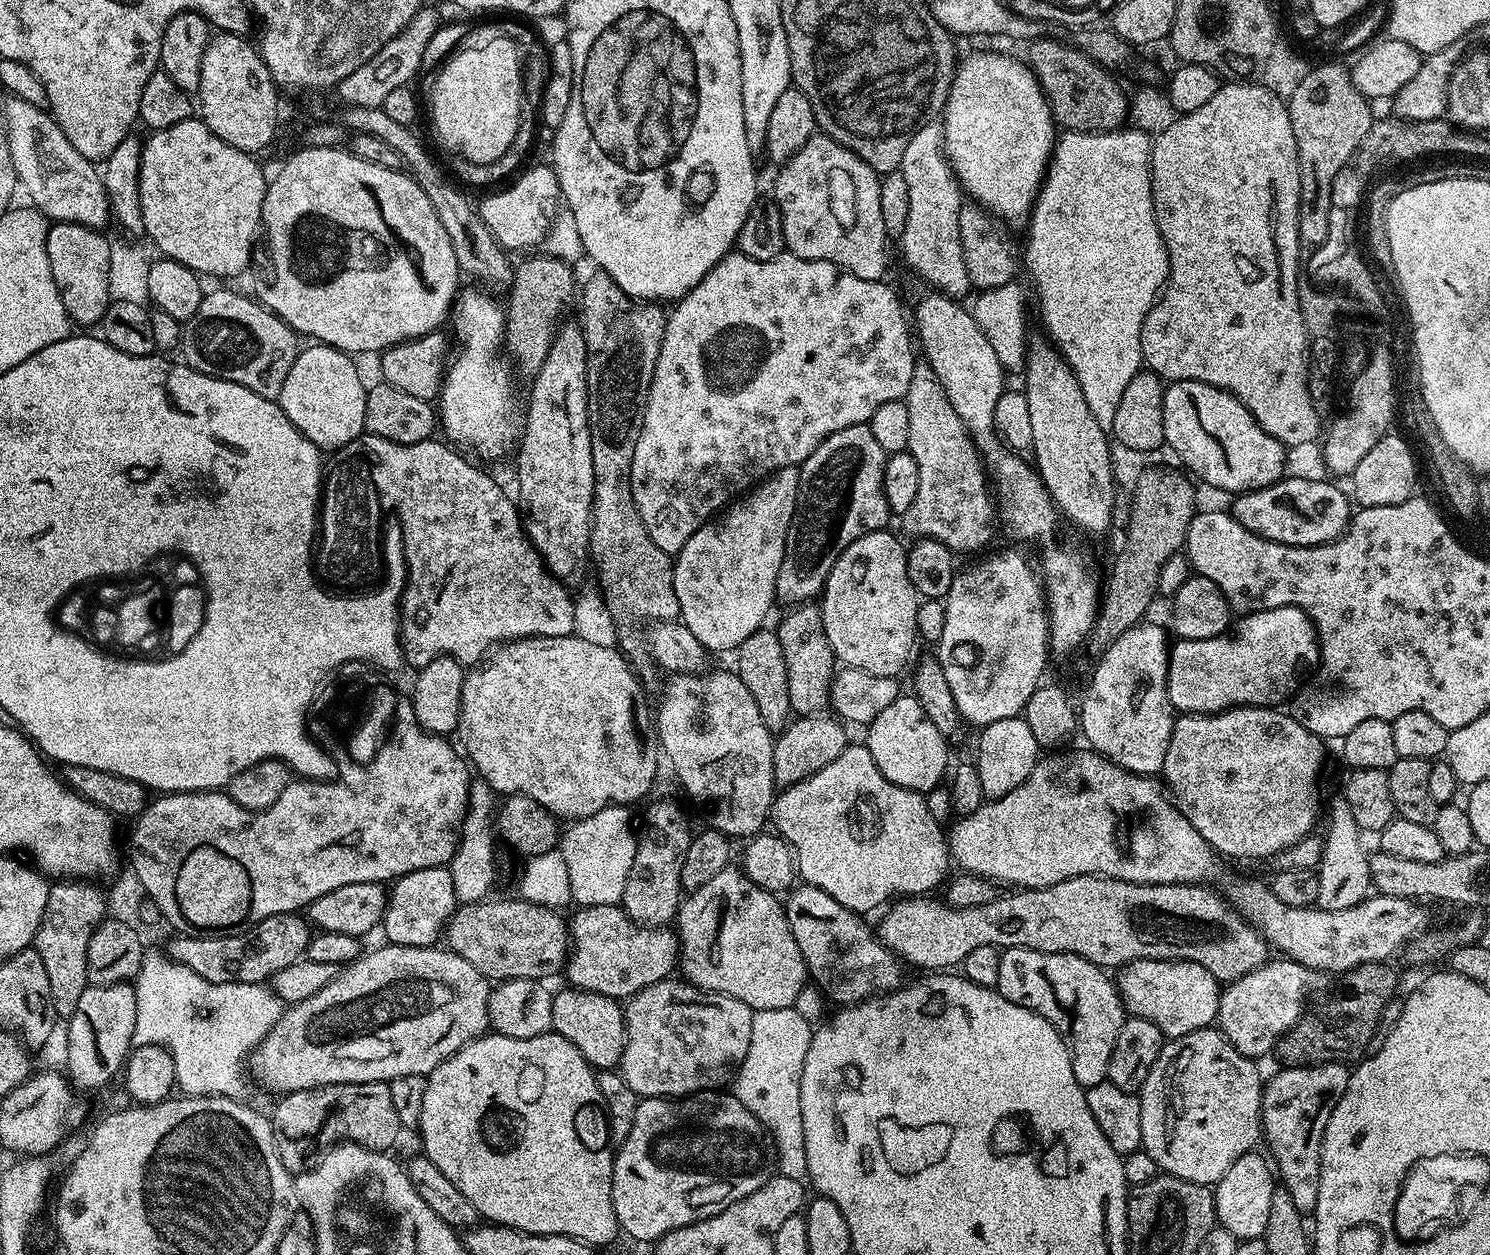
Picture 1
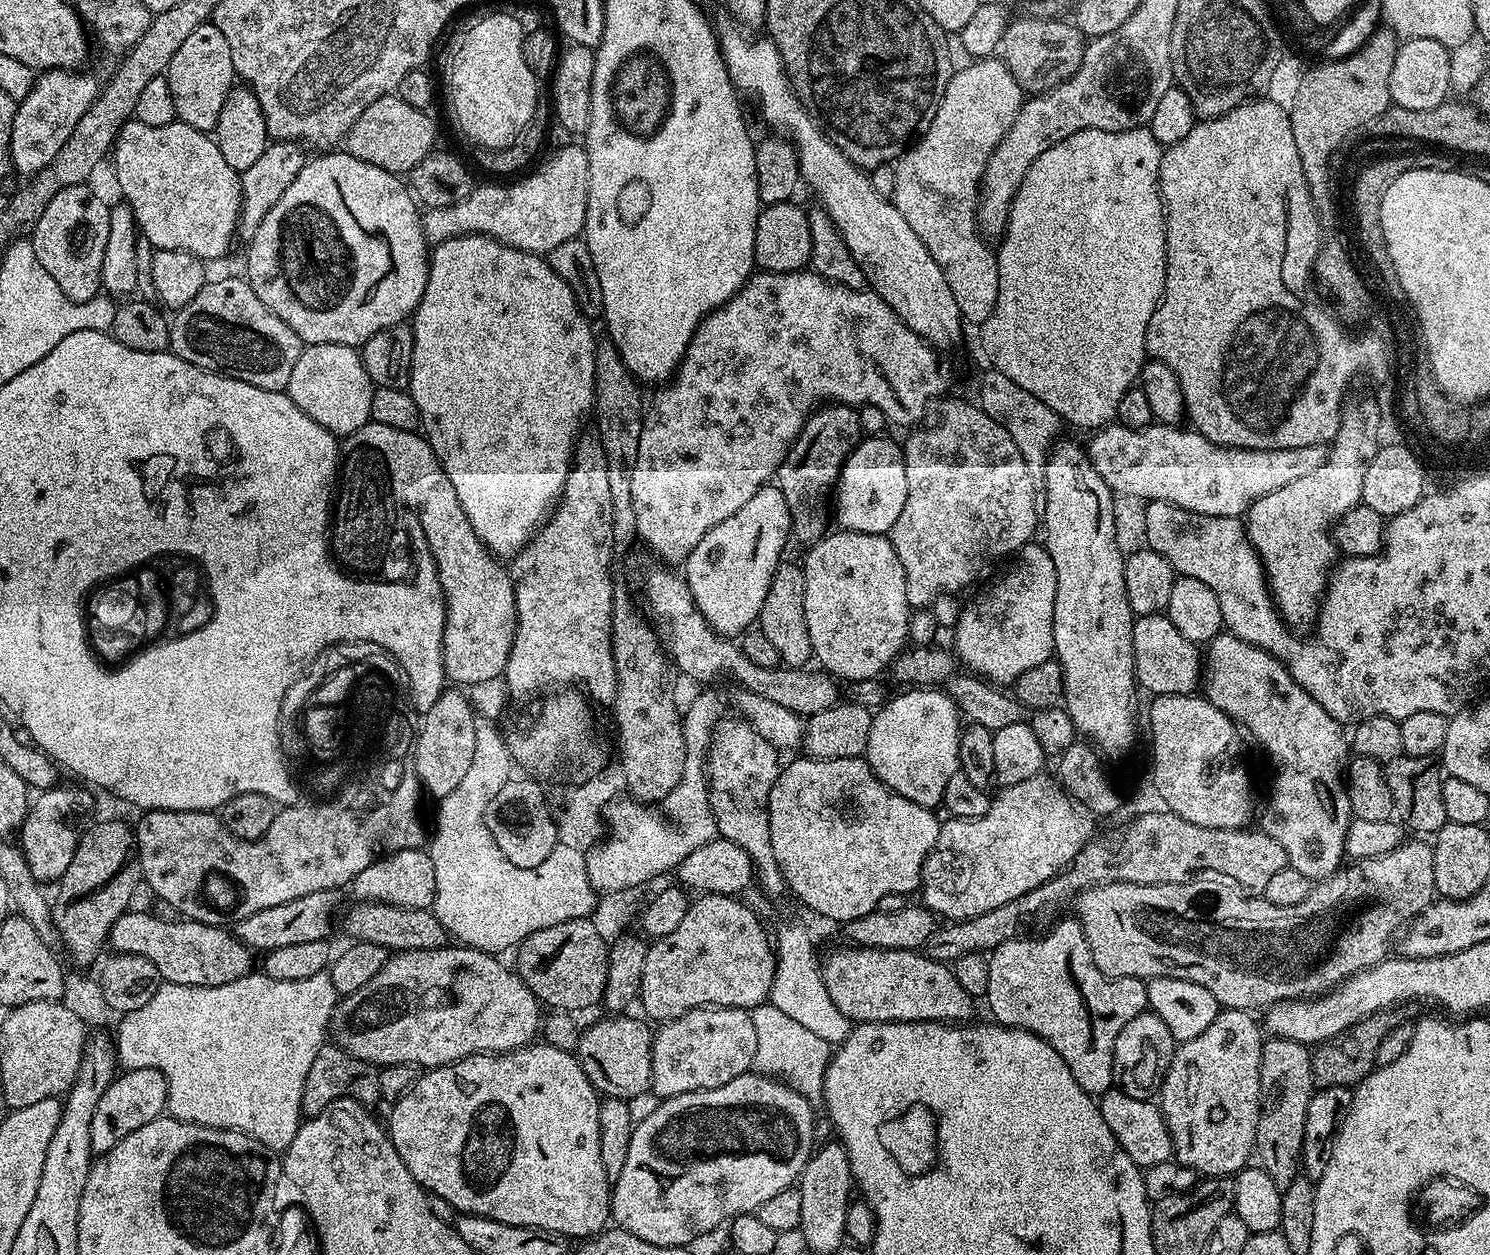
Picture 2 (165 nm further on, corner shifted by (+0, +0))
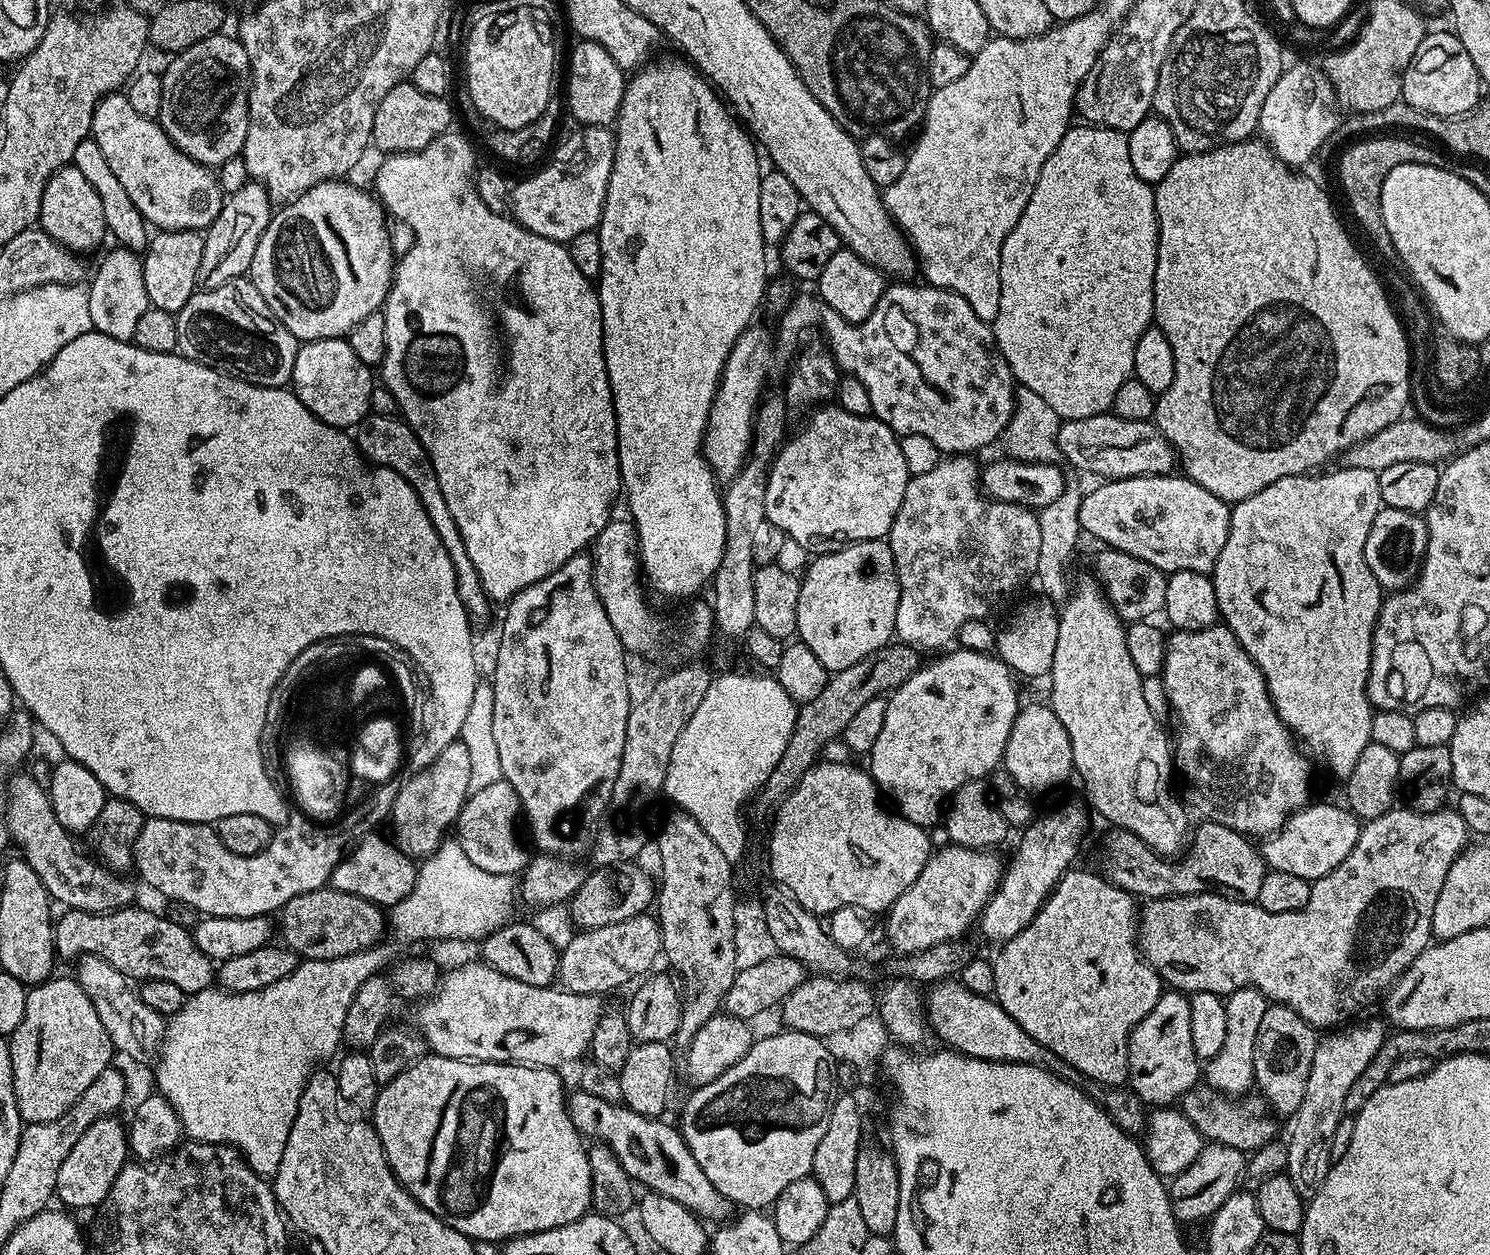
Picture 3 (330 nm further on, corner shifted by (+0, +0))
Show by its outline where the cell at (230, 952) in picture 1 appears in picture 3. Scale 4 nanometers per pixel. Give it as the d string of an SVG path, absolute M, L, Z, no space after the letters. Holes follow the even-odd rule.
M129 906L120 908L116 912L77 912L75 910L65 911L64 917L57 919L54 924L54 935L56 937L56 954L61 961L75 961L81 956L97 956L106 962L110 962L110 966L114 966L114 970L118 970L122 975L127 976L133 982L143 982L145 980L161 980L162 982L171 982L173 986L178 986L178 990L182 990L186 994L201 992L207 988L213 987L214 981L218 976L217 965L206 954L202 954L202 950L198 950L198 946L194 942L191 931L180 924L175 924L172 920L167 920L164 916L159 916L156 912L147 912L144 908L136 908L137 906Z

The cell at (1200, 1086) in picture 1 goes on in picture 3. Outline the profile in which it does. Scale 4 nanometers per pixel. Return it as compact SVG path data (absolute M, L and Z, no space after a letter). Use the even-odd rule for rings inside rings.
M1243 988L1232 993L1226 1000L1226 1042L1214 1059L1207 1061L1202 1076L1207 1087L1225 1096L1239 1098L1249 1091L1254 1084L1254 1038L1258 1038L1258 1025L1262 1014L1266 1014L1269 1001L1258 990Z

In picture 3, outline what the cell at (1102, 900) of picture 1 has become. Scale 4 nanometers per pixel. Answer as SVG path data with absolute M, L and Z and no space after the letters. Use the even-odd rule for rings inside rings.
M1393 806L1386 814L1367 821L1360 829L1360 837L1350 850L1346 862L1342 862L1330 874L1311 881L1312 889L1306 906L1298 910L1290 910L1282 914L1274 914L1266 910L1260 904L1249 902L1243 898L1233 898L1221 894L1216 890L1201 890L1191 892L1188 896L1167 896L1161 900L1149 900L1139 909L1138 912L1138 947L1147 960L1149 966L1160 976L1161 981L1169 989L1185 994L1194 992L1209 992L1221 998L1227 998L1232 993L1243 988L1253 988L1274 1004L1284 1004L1290 1010L1294 1010L1313 1028L1317 1030L1332 1030L1341 1022L1348 1022L1355 1012L1363 1010L1367 1004L1372 1004L1387 993L1388 989L1396 983L1396 979L1403 974L1426 950L1428 945L1433 943L1432 919L1434 918L1434 902L1438 902L1438 894L1442 890L1442 882L1446 882L1446 873L1450 866L1459 858L1460 853L1470 843L1470 833L1466 822L1460 817L1459 811L1445 806L1439 812L1415 812L1407 806Z

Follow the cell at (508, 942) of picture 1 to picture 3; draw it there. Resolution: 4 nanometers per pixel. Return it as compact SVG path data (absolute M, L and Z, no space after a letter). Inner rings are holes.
M331 886L298 894L290 898L290 902L286 902L278 912L278 936L283 947L292 949L297 956L306 960L333 960L375 948L383 941L380 939L384 936L384 924L386 928L386 912L381 905L366 898L358 898L358 894L346 894Z

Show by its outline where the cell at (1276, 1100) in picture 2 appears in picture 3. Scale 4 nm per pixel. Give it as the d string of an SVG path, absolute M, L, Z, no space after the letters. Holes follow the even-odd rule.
M1269 1003L1266 1014L1262 1014L1262 1022L1258 1025L1258 1038L1254 1038L1254 1084L1259 1095L1268 1101L1269 1108L1277 1117L1292 1118L1301 1105L1317 1041L1317 1029L1284 1004Z

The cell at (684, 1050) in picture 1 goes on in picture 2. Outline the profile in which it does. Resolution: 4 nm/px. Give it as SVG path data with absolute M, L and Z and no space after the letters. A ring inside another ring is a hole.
M695 1008L678 1018L663 1021L652 1038L651 1095L667 1098L726 1086L726 1082L734 1082L734 1078L753 1067L754 1050L758 1050L758 1034L754 1031L752 1014L747 1008Z

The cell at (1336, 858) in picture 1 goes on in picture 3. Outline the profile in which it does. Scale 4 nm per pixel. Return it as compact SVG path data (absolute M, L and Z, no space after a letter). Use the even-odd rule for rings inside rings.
M1217 622L1206 630L1194 630L1193 632L1176 630L1171 634L1173 636L1169 635L1167 637L1164 646L1162 679L1164 682L1164 689L1168 695L1168 707L1174 713L1174 720L1176 716L1176 736L1174 732L1174 768L1178 773L1179 779L1180 776L1184 779L1184 792L1182 791L1183 799L1186 801L1187 807L1191 809L1195 815L1197 812L1200 818L1203 818L1209 824L1226 826L1230 830L1240 832L1249 838L1257 838L1256 836L1260 836L1259 838L1267 838L1271 836L1272 833L1277 832L1298 809L1307 808L1310 801L1313 799L1312 768L1308 765L1309 757L1298 747L1297 741L1294 739L1292 733L1289 732L1287 726L1282 722L1282 718L1278 718L1276 707L1272 704L1272 699L1268 693L1268 687L1262 678L1262 674L1258 670L1258 666L1254 666L1254 662L1246 654L1246 650L1242 650L1238 638L1234 638L1234 634L1227 626Z

